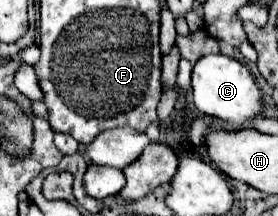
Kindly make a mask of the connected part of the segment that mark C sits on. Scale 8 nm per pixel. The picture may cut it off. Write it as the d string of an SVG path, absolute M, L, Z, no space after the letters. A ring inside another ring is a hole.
M207 54L207 56L199 58L193 66L191 88L193 88L193 98L195 98L197 110L235 124L235 128L231 128L231 130L251 128L251 120L261 112L259 88L249 72L249 68L235 58L229 58L223 54Z

